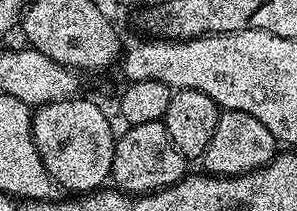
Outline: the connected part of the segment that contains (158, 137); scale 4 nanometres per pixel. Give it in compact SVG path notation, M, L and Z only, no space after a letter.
M143 122L131 124L124 129L126 132L116 137L113 145L112 183L122 192L144 194L158 192L177 184L187 174L187 158L175 150L171 138L167 134L164 123Z

